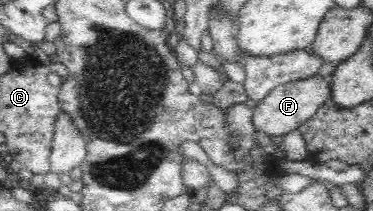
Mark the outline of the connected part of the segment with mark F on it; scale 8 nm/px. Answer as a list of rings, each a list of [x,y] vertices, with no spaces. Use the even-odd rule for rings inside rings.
[[[316,75],[306,80],[277,86],[253,108],[250,117],[251,126],[253,126],[255,132],[264,132],[272,139],[283,138],[289,132],[300,129],[303,123],[307,123],[309,118],[318,112],[319,106],[329,100],[329,84],[330,77],[322,79]]]

